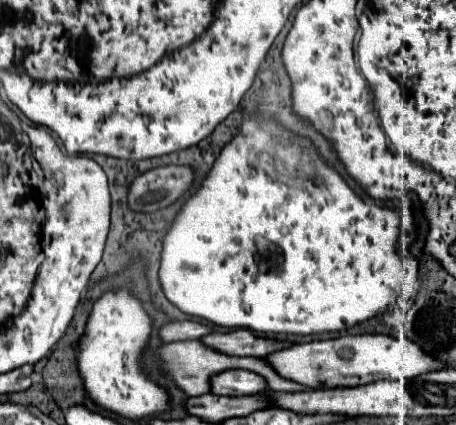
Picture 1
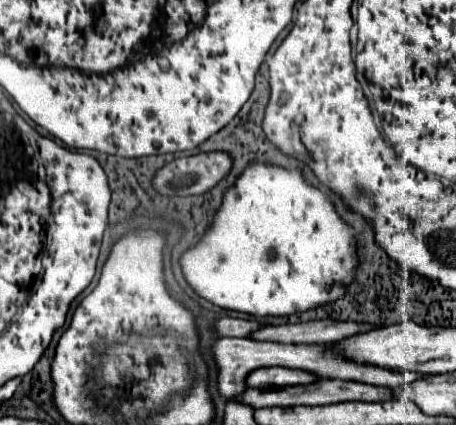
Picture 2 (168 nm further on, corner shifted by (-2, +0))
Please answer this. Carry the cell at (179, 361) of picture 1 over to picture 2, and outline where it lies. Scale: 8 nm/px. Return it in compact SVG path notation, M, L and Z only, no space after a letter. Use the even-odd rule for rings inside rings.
M222 337L212 343L212 359L218 367L218 379L216 387L218 393L224 397L236 397L242 391L246 391L246 375L260 367L288 367L288 369L300 369L310 371L320 381L322 379L344 379L344 381L358 381L366 385L376 387L400 387L416 377L422 375L394 375L394 371L380 371L380 367L358 367L358 363L342 363L342 359L334 359L334 355L328 351L326 345L282 345L282 343L260 343L252 339L234 339L234 337Z

